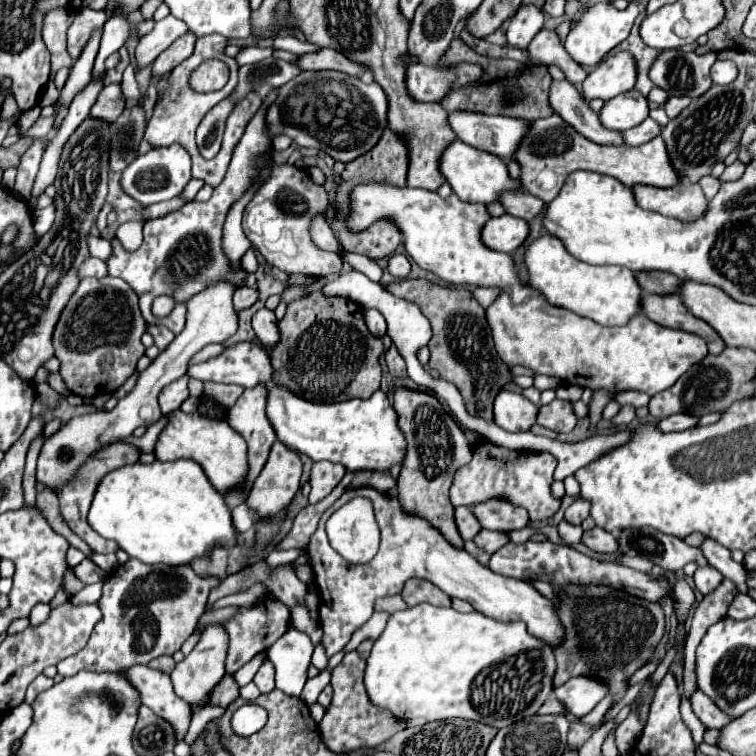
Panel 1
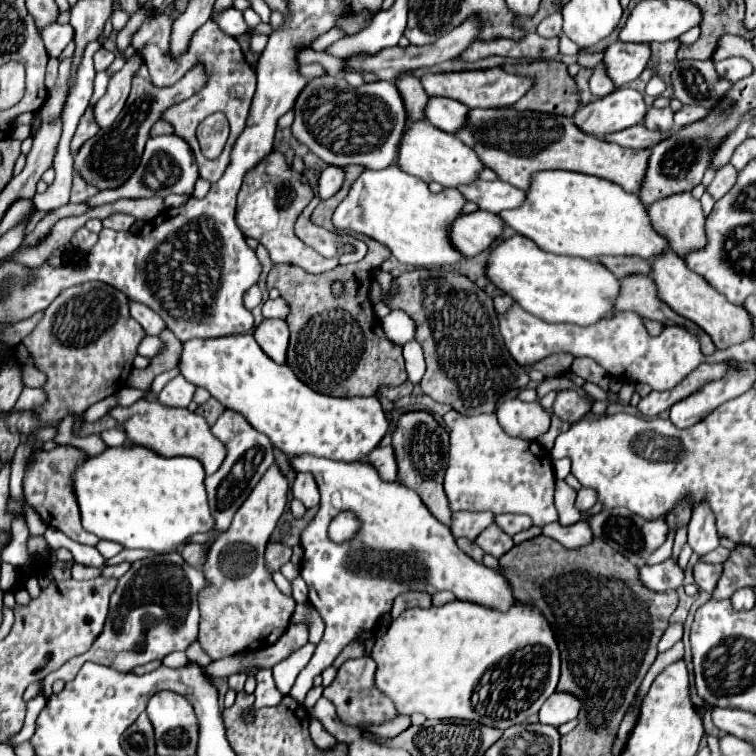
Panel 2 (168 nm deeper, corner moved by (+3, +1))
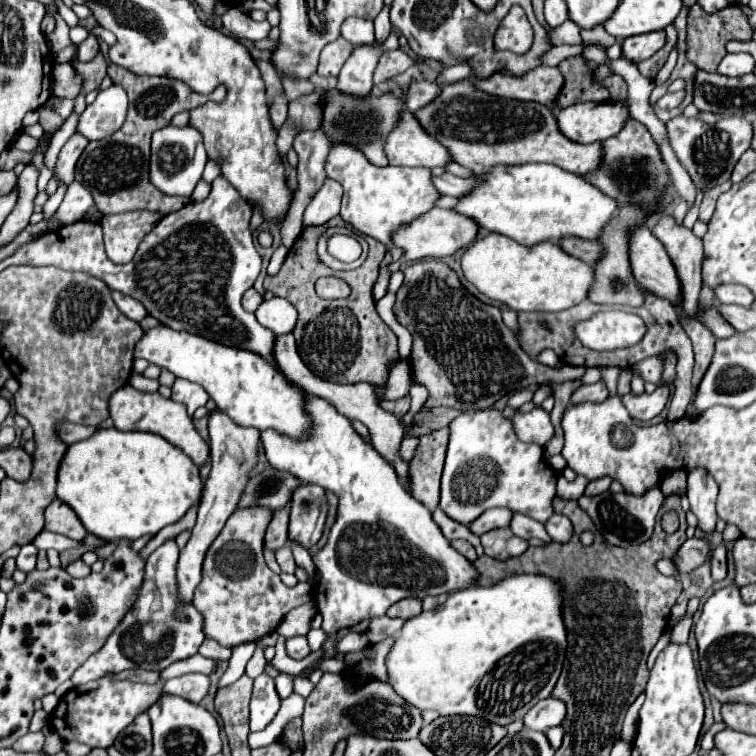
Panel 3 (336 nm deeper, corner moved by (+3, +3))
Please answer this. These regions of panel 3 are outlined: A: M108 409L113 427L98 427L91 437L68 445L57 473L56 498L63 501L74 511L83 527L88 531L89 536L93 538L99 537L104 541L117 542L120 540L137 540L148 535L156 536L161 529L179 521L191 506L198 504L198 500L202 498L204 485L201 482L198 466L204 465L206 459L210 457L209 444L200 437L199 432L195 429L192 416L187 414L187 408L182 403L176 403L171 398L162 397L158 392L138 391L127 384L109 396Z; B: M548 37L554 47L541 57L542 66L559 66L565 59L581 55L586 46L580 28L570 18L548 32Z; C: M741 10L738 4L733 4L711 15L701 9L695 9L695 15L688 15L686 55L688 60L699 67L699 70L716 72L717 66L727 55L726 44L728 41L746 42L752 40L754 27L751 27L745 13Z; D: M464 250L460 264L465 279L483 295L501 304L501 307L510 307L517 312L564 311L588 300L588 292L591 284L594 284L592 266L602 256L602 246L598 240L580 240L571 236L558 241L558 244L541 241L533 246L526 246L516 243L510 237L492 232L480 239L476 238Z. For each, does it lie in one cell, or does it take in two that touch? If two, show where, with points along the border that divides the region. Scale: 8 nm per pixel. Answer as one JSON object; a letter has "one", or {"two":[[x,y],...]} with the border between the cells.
{"A":{"two":[[113,426],[120,430],[130,431],[137,429],[154,432],[180,448],[198,465]]},"B":{"two":[[582,41],[576,44],[564,43],[554,46]]},"C":"one","D":{"two":[[558,243],[567,253],[591,266]]}}

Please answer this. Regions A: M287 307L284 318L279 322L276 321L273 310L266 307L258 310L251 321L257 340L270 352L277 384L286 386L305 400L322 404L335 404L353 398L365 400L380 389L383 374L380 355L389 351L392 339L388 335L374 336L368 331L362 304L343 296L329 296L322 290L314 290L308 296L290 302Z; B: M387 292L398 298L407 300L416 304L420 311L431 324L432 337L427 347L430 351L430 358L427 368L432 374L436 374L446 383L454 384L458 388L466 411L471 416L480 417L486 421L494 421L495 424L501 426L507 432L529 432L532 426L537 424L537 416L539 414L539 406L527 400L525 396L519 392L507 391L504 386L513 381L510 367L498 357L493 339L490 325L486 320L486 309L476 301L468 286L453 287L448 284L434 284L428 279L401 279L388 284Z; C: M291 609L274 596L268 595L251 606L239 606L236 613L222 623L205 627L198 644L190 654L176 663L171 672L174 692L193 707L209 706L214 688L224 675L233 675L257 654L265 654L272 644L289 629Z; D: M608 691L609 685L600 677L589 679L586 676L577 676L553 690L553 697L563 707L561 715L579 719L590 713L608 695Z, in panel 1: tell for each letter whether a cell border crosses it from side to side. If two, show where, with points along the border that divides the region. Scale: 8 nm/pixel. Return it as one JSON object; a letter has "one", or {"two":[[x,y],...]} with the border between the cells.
{"A":{"two":[[277,322],[276,325],[280,332],[280,339],[270,352]]},"B":{"two":[[503,388],[492,402],[493,420]]},"C":{"two":[[221,623],[220,625],[228,638],[224,659],[224,669],[227,672]]},"D":"one"}

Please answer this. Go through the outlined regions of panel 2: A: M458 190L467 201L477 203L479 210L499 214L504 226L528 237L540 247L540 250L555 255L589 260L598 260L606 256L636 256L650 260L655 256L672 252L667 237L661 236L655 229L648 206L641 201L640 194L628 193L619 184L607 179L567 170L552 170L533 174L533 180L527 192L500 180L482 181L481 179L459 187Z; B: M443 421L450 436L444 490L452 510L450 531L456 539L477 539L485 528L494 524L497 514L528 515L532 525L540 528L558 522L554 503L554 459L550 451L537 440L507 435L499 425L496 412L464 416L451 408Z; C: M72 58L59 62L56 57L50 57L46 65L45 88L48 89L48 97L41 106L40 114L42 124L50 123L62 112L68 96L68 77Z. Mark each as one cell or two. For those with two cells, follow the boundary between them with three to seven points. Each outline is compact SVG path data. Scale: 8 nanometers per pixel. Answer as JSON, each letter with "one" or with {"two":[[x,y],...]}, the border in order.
{"A":{"two":[[526,192],[526,196],[519,206],[501,210],[497,213]]},"B":{"two":[[452,512],[457,510],[489,510],[494,515]]},"C":{"two":[[60,62],[57,67],[55,84],[48,90]]}}

